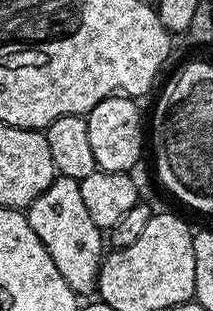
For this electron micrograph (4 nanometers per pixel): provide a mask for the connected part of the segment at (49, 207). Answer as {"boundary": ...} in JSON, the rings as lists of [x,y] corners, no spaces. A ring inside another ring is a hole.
{"boundary":[[[56,175],[54,182],[27,207],[25,215],[33,234],[37,234],[49,258],[53,258],[53,266],[57,266],[67,285],[77,294],[94,293],[99,283],[99,268],[105,255],[105,236],[95,225],[93,218],[89,218],[85,202],[81,202],[79,181]]]}

